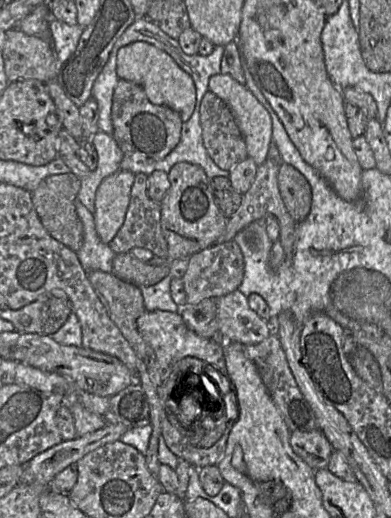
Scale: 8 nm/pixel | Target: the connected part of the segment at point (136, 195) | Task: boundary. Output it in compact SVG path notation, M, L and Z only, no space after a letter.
M135 174L124 222L108 245L116 254L129 252L133 248L144 248L150 250L155 256L166 259L168 245L161 229L161 207L160 203L153 201L148 196L147 180L148 175Z

